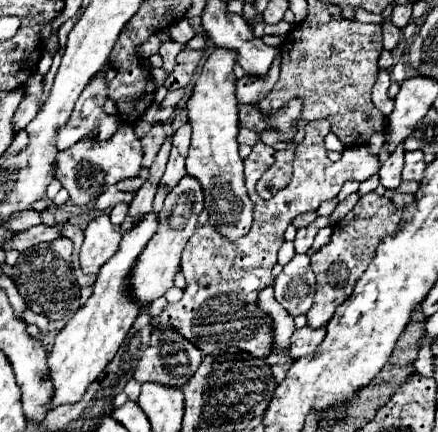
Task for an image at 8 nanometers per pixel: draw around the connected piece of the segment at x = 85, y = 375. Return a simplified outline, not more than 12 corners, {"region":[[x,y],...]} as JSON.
{"region":[[149,211],[99,269],[47,357],[53,407],[75,403],[115,357],[141,303],[131,271]]}

